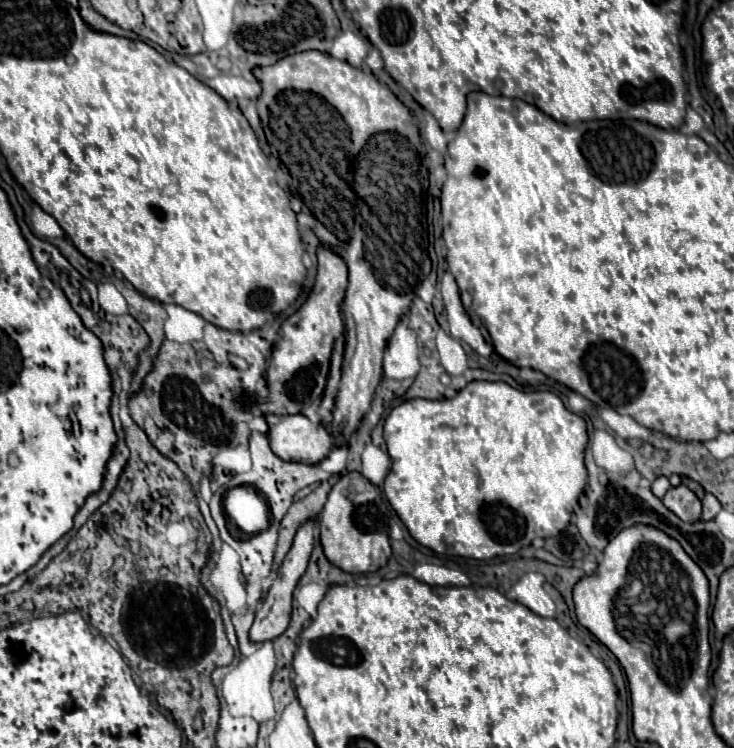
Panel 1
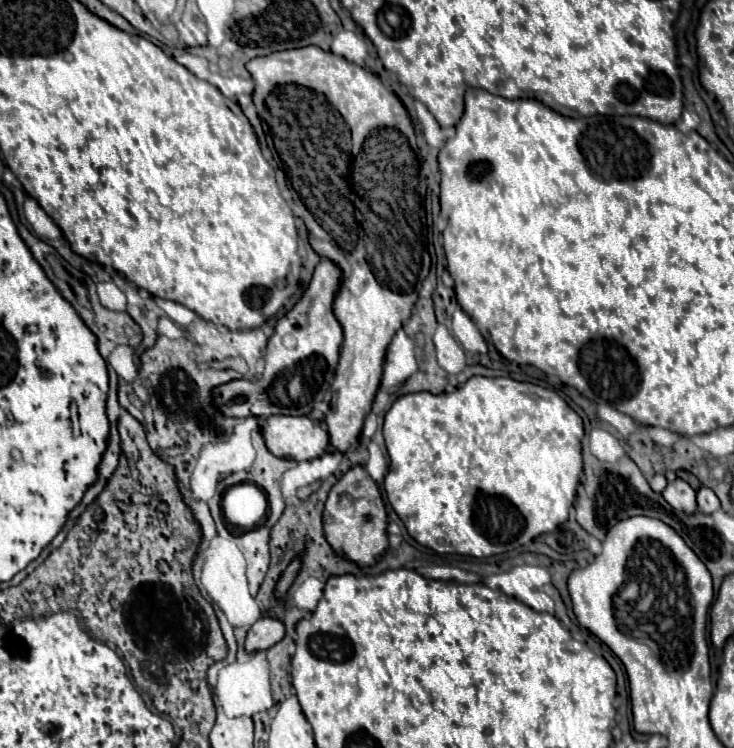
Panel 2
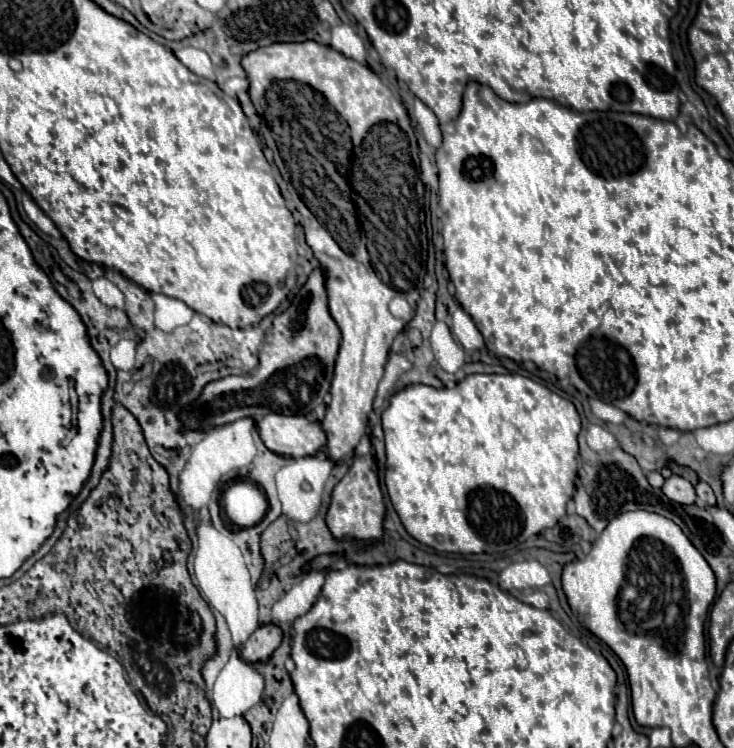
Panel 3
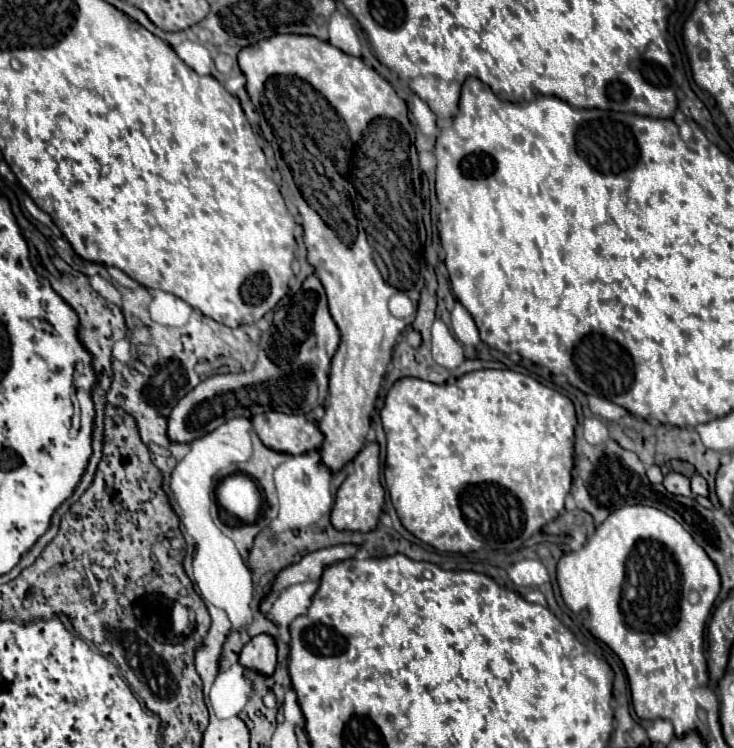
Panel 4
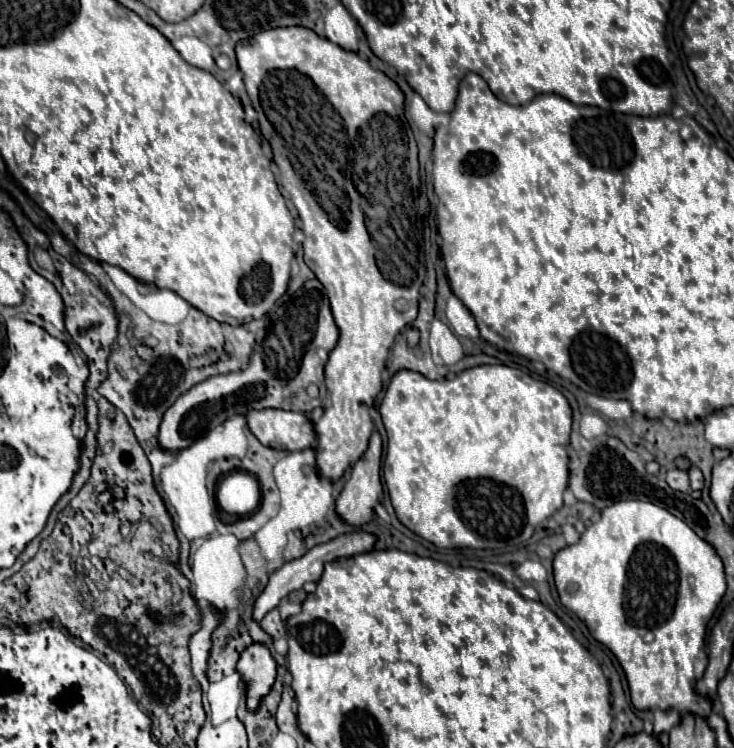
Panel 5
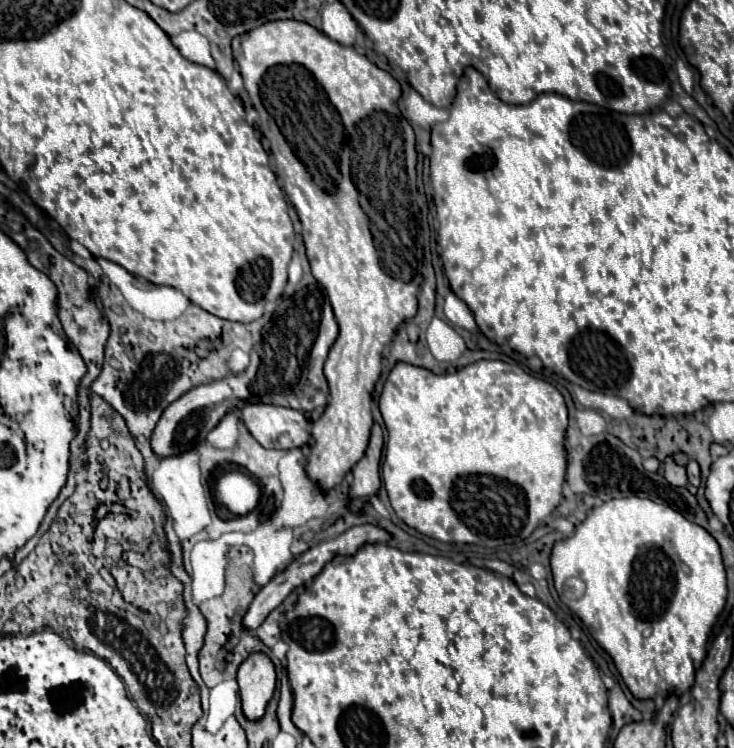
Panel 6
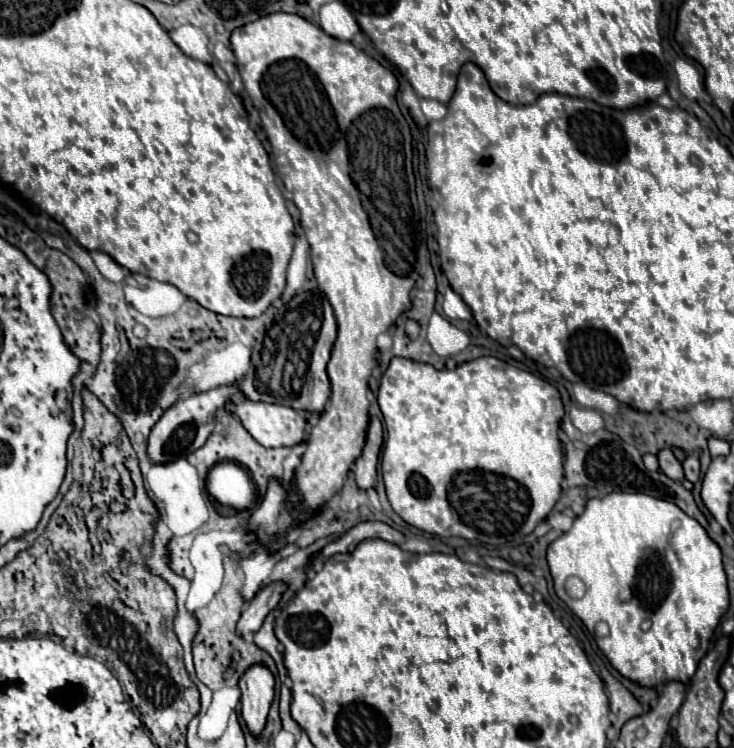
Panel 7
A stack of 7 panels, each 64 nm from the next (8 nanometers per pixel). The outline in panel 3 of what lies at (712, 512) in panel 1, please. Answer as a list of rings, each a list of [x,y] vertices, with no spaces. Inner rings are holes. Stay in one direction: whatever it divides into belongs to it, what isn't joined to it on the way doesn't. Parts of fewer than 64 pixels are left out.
[[[706,482],[696,484],[696,496],[698,496],[698,506],[716,506],[714,492]]]

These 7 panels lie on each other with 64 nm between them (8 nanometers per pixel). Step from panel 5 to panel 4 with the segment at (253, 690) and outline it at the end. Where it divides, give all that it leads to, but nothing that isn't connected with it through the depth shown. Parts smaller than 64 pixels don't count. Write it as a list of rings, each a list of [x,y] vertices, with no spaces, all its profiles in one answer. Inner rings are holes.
[[[270,634],[254,636],[248,644],[244,644],[240,652],[240,664],[270,676],[276,668],[276,640]]]

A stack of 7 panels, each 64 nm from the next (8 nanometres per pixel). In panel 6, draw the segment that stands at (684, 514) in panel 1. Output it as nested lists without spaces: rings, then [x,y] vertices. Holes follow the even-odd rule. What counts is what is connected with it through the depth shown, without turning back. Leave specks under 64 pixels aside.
[[[666,458],[664,462],[664,476],[672,486],[680,486],[686,488],[688,486],[688,476],[686,476],[686,468],[678,466],[672,458]]]

